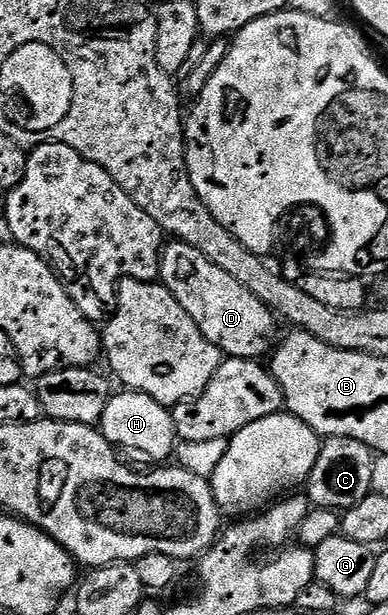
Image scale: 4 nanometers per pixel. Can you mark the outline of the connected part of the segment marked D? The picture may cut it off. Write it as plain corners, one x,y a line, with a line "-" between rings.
171,241
164,246
160,265
160,282
184,307
198,330
217,346
227,357
260,360
274,346
277,319
255,295
250,294
241,283
209,262
197,248
183,241

